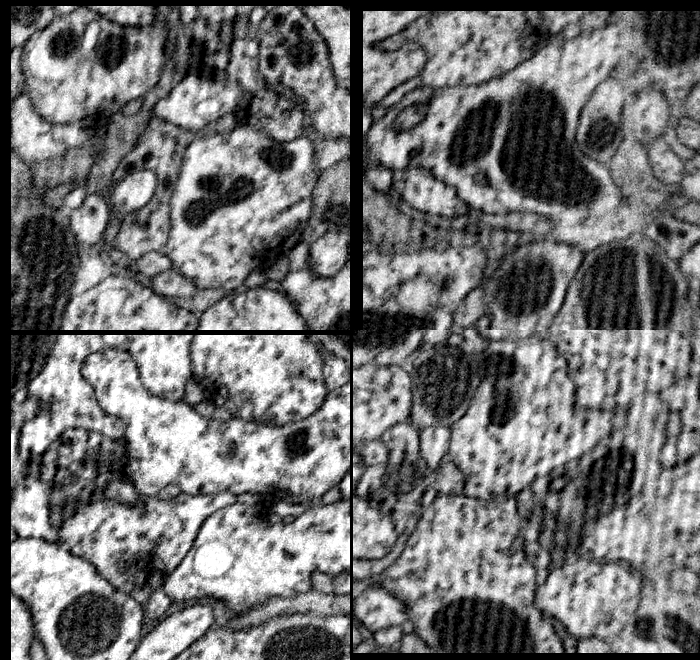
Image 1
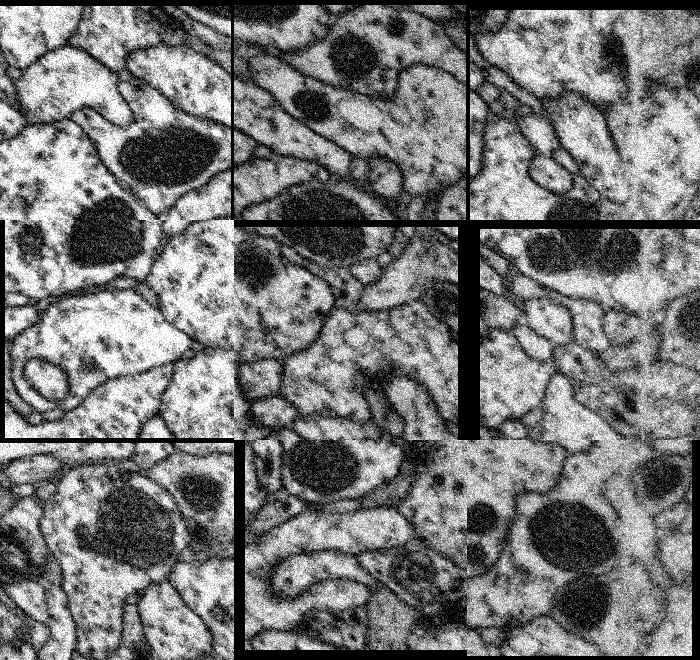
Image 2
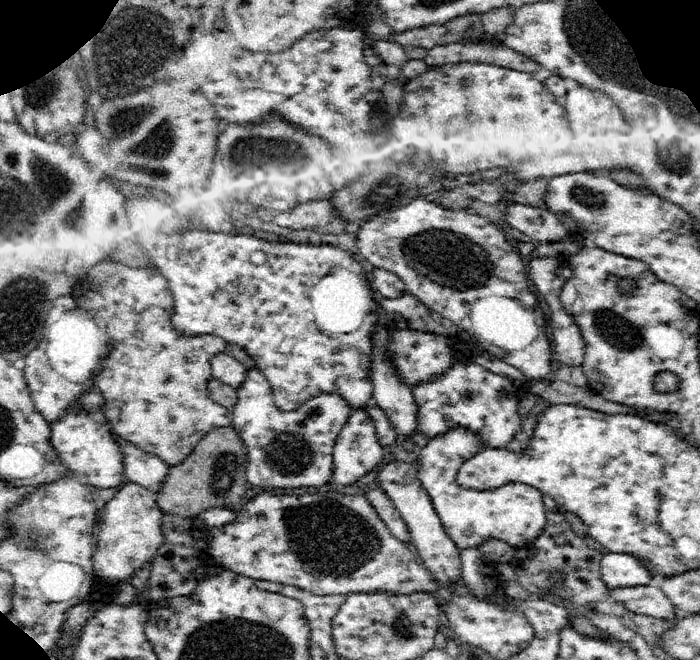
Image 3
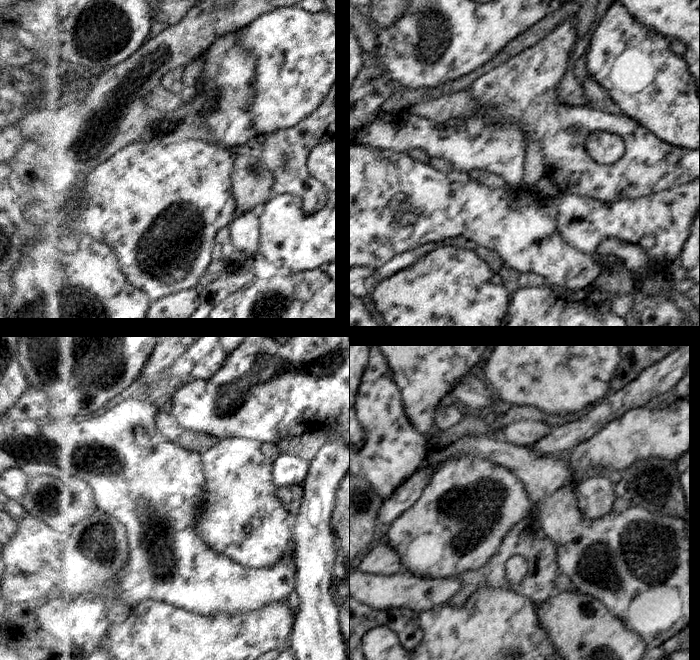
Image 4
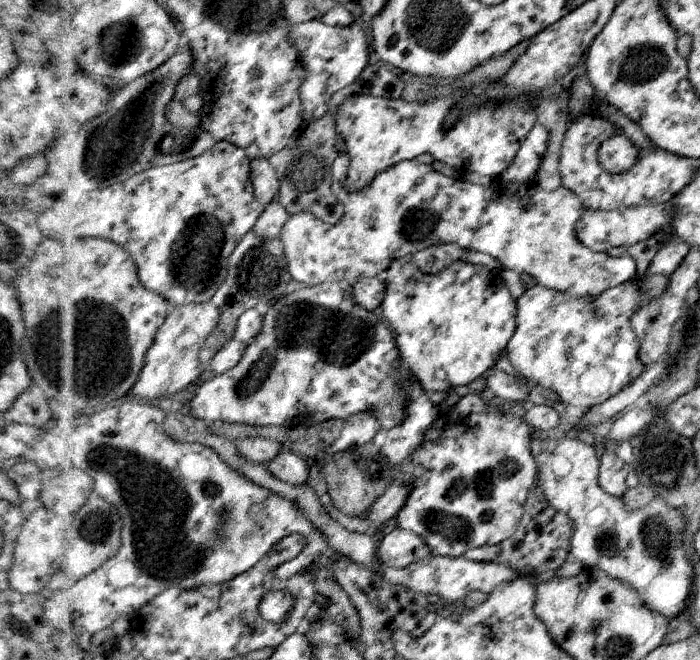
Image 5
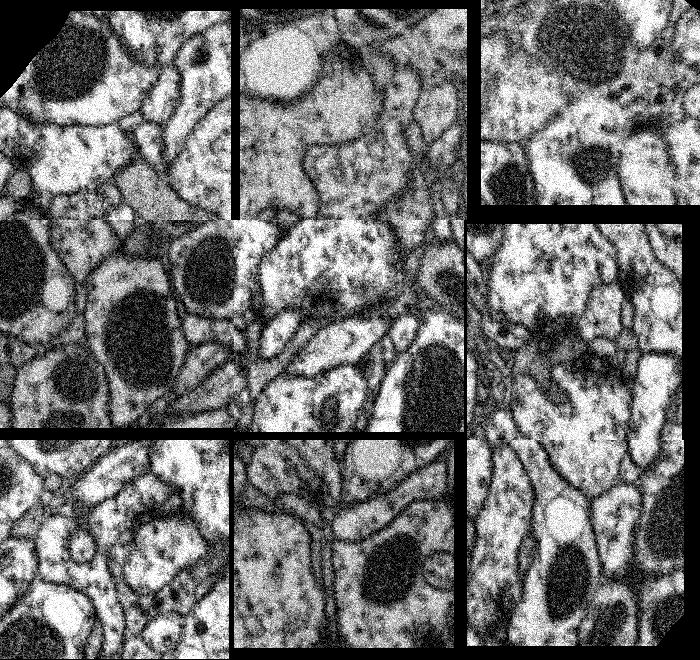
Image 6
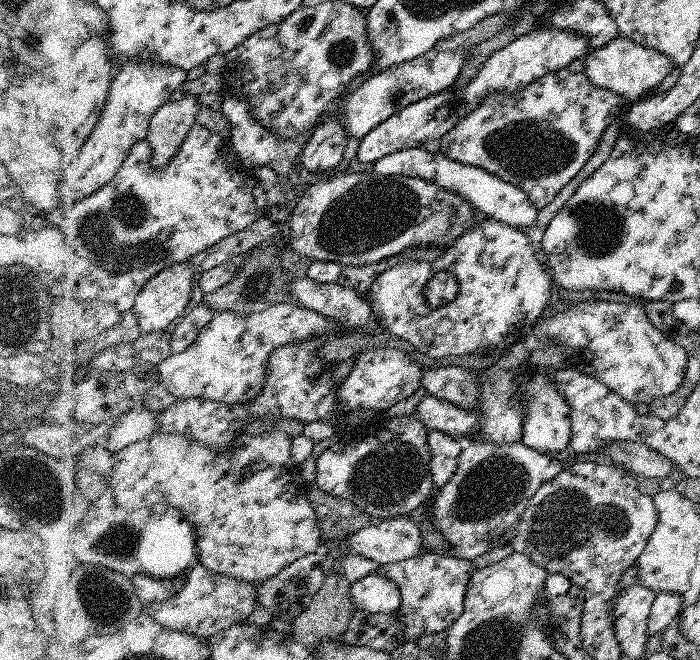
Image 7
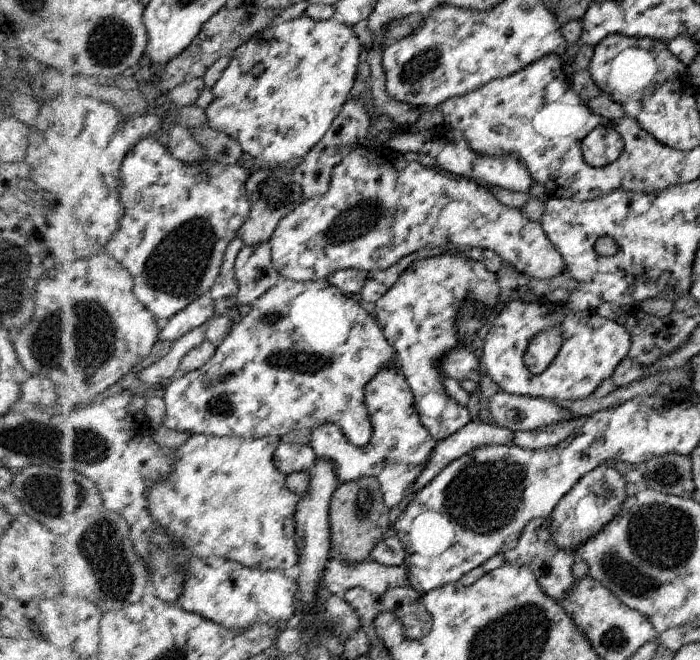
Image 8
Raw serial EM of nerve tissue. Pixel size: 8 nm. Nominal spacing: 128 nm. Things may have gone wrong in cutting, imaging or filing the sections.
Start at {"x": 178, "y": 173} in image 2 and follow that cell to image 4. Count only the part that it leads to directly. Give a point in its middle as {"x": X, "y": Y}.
{"x": 524, "y": 90}

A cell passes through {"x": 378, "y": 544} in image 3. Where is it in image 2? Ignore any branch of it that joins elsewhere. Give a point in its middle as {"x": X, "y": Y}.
{"x": 209, "y": 491}

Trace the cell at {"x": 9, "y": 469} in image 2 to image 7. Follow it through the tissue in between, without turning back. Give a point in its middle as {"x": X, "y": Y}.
{"x": 645, "y": 462}

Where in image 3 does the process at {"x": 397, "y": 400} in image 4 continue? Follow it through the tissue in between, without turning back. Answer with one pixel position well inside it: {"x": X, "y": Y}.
{"x": 288, "y": 449}

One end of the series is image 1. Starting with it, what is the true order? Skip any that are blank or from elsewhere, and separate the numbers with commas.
1, 5, 4, 8, 3, 6, 7, 2

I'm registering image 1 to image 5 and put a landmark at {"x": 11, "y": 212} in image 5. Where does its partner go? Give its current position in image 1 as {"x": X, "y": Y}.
{"x": 699, "y": 414}

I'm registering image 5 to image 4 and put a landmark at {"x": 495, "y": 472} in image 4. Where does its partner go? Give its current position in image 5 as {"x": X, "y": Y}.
{"x": 506, "y": 457}

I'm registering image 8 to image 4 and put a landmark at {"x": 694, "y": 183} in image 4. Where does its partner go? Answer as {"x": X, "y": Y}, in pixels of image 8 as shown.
{"x": 695, "y": 188}

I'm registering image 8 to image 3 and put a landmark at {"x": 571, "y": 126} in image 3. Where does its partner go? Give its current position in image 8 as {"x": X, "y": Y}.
{"x": 354, "y": 18}

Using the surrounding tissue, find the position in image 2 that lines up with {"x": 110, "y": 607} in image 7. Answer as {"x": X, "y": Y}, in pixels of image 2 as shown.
{"x": 581, "y": 603}

